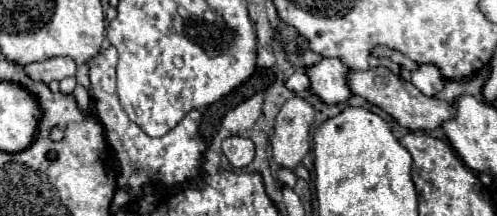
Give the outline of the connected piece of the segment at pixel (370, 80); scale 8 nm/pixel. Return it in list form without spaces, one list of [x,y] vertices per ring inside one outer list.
[[[377,67],[377,69],[369,69],[369,71],[351,71],[349,85],[355,95],[367,99],[371,105],[377,105],[379,109],[389,113],[401,127],[405,127],[409,131],[433,131],[433,129],[441,127],[447,119],[455,117],[453,103],[421,95],[421,91],[417,91],[417,87],[407,83],[403,77],[393,75],[385,67]]]

